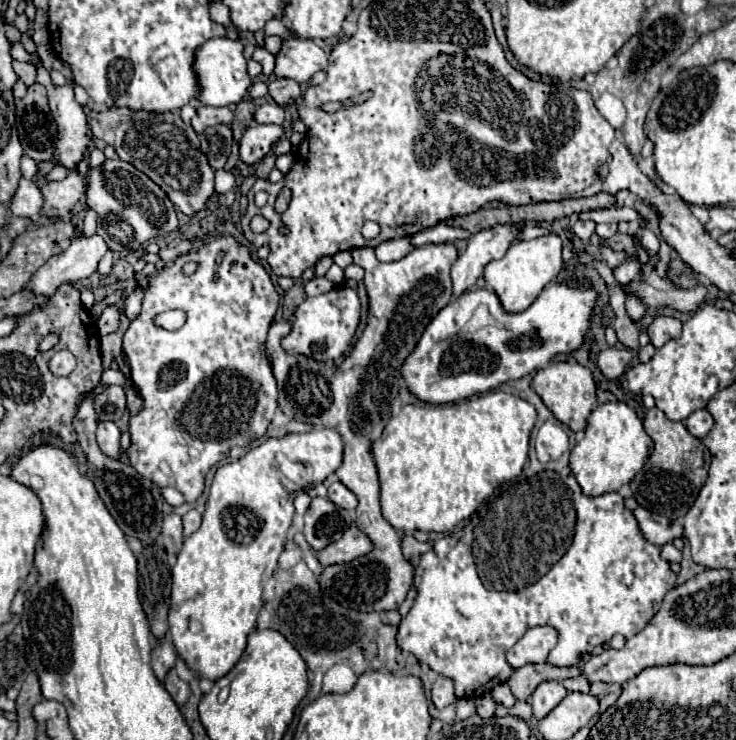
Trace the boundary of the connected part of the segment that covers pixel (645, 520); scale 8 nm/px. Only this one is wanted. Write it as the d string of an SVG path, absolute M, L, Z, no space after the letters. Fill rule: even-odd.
M641 506L637 510L633 510L633 514L639 520L643 536L647 536L647 540L651 540L657 546L665 546L667 542L673 542L675 538L683 536L683 524L679 520L659 516Z

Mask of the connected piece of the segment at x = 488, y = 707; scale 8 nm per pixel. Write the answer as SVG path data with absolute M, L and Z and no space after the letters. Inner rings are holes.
M490 692L476 698L476 712L483 720L492 718L495 715L495 710L496 703L492 699Z

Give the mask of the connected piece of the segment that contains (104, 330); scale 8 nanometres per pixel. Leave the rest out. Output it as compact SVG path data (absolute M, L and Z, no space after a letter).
M107 306L101 314L101 318L97 320L97 328L101 334L111 334L119 328L119 310L117 306Z

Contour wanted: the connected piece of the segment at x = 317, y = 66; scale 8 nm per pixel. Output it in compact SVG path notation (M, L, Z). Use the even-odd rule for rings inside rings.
M287 40L275 56L275 76L291 78L299 84L307 82L315 72L327 68L327 54L311 40Z

